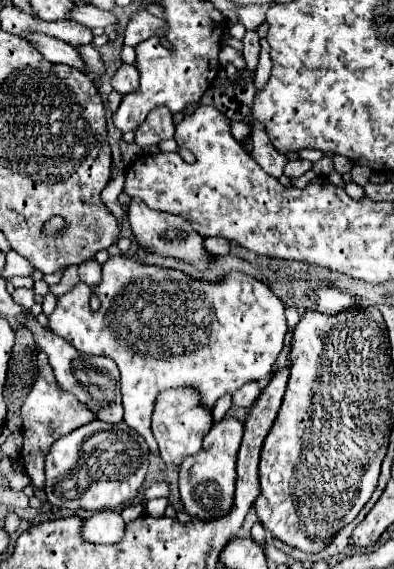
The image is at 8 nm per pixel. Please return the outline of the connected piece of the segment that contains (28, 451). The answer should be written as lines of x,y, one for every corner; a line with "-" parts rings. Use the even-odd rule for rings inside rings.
40,352
38,354
38,378
28,394
28,398
24,400
22,404
22,420
24,420
24,448
22,448
22,454
20,454
20,460
22,460
22,466
24,470
28,472
32,484
36,488
42,490
44,486
44,456
46,456
46,450
52,442
56,442
60,436
64,434
70,434
72,430
80,428
82,424
88,424
88,422
94,422
96,420
96,414
86,408
86,404
82,404
78,398
74,398
74,394
62,390
50,370
50,364
46,362
46,356

